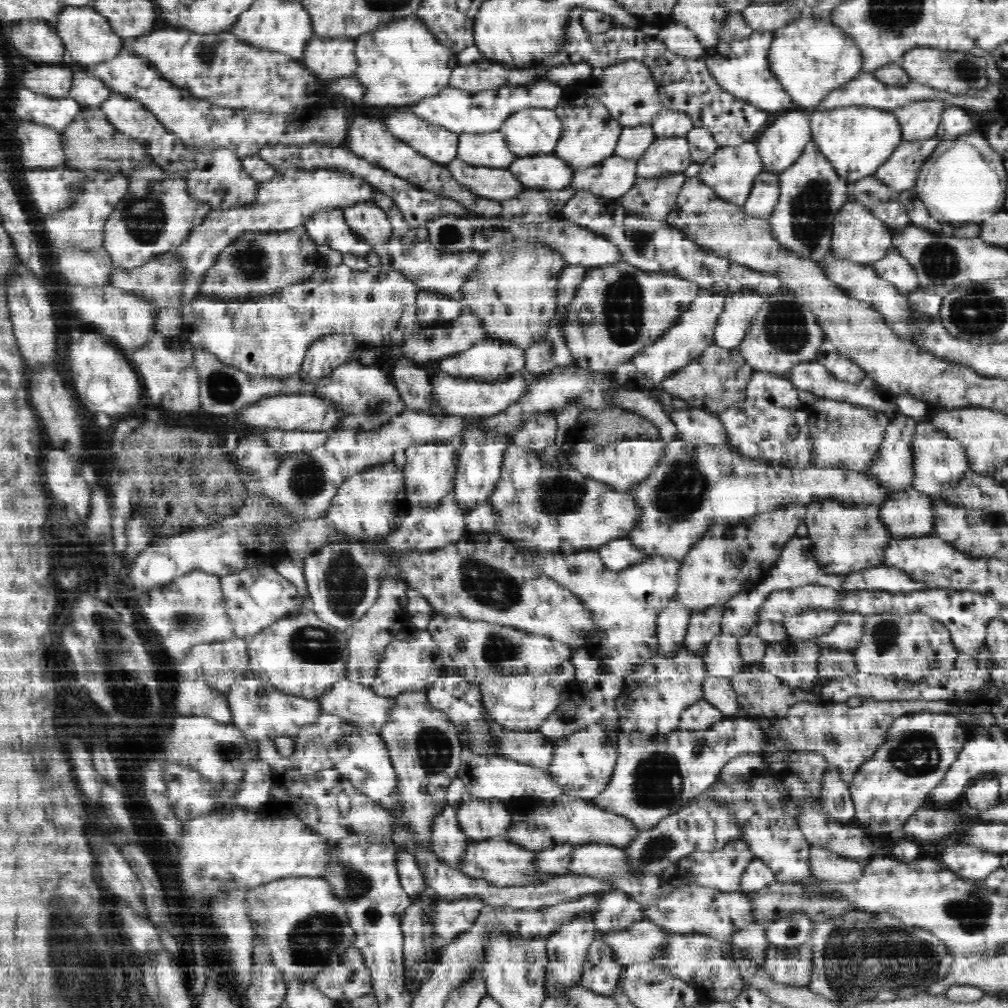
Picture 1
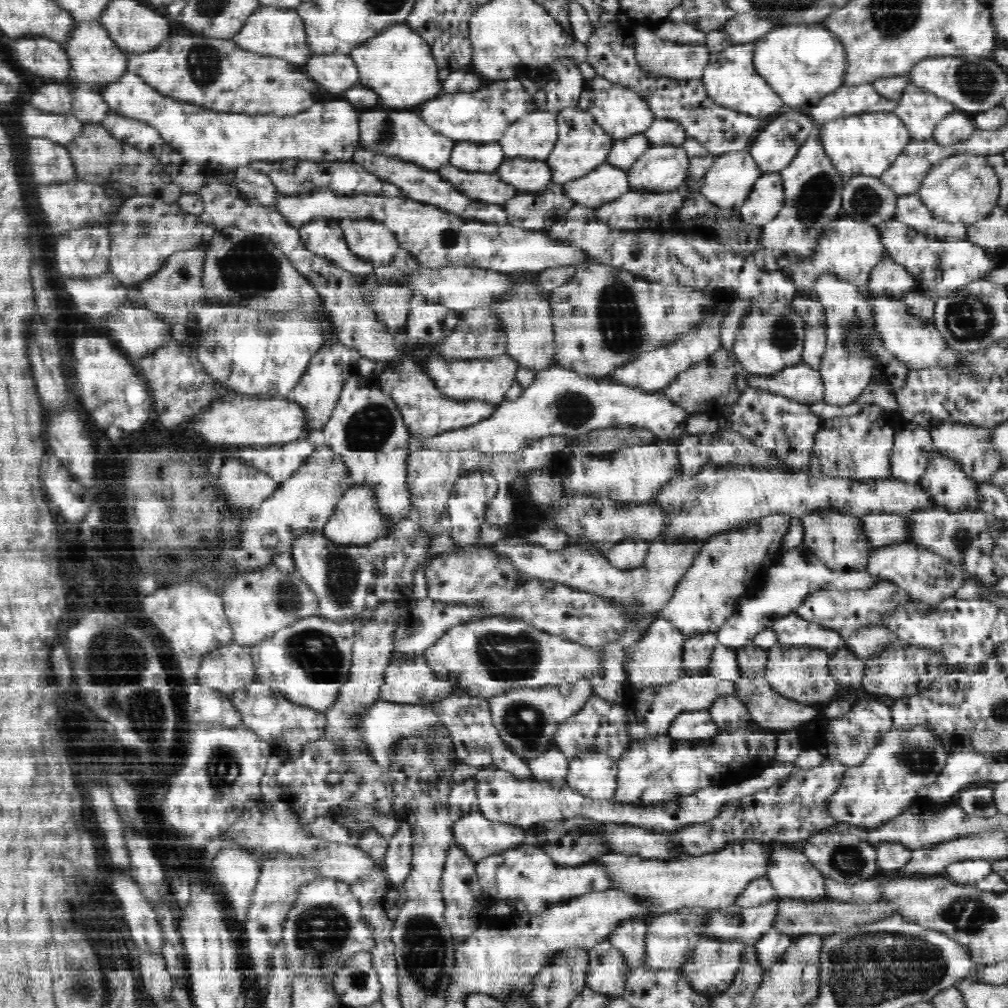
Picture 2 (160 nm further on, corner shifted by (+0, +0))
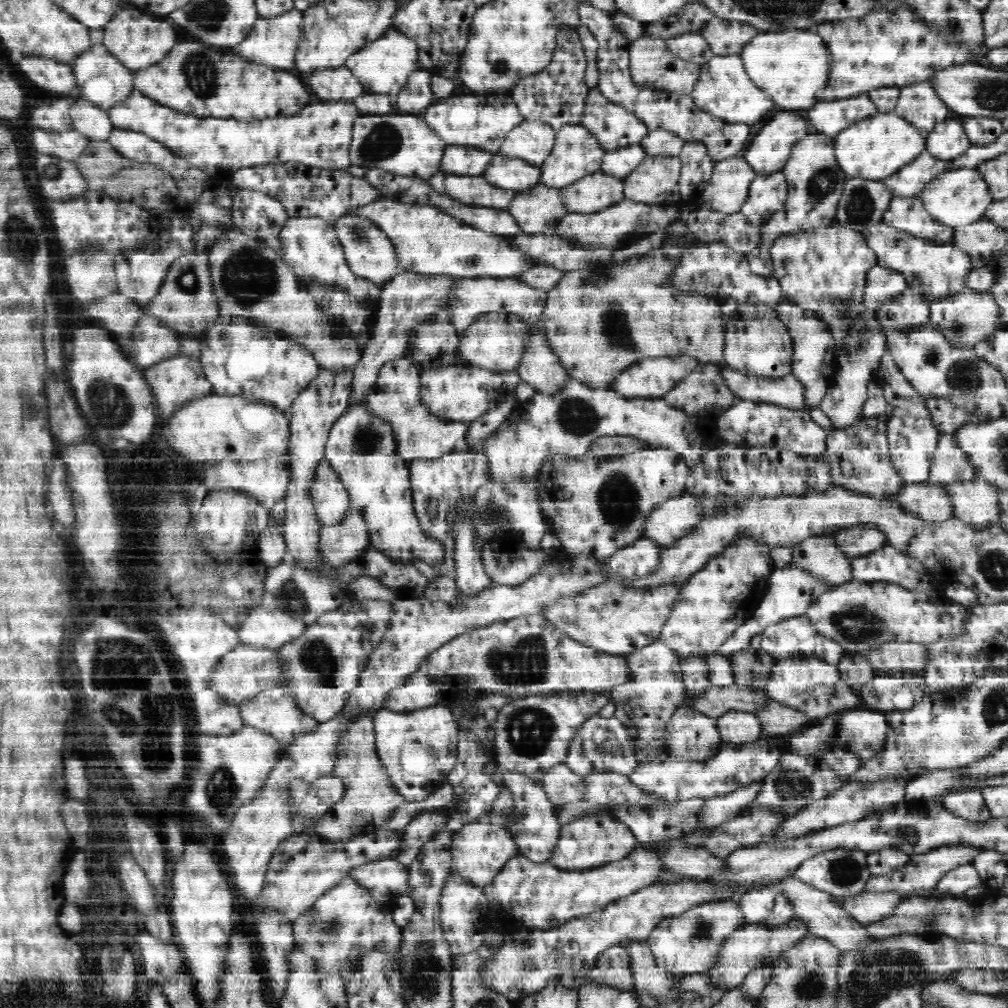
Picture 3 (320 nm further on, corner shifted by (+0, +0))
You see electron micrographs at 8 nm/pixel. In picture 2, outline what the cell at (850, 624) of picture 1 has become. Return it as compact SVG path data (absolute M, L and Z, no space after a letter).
M873 623L868 624L858 627L850 635L844 637L850 638L850 640L846 640L846 646L854 654L858 654L858 658L874 658L881 647L887 643L886 640L893 640L896 636L886 626L874 626Z

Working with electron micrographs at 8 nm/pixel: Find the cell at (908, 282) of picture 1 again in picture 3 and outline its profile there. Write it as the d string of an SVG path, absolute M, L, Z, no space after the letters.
M876 264L868 271L862 305L873 310L880 309L886 301L909 288L904 274Z

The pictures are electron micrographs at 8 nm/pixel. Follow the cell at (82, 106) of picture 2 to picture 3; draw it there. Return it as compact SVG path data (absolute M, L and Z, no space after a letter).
M80 98L72 105L71 118L73 128L85 135L87 140L109 140L113 130L108 110L100 105L90 103L88 99Z

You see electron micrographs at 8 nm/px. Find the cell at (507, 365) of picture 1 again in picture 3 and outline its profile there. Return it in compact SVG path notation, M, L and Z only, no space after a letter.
M470 363L430 367L420 374L420 400L432 416L452 422L472 422L481 419L488 410L498 408L506 396L514 394L521 382L516 370L486 370Z

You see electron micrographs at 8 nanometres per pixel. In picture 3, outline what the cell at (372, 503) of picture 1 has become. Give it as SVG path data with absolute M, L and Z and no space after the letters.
M348 507L338 523L321 528L319 542L324 561L334 567L342 565L369 545L368 522L360 510Z

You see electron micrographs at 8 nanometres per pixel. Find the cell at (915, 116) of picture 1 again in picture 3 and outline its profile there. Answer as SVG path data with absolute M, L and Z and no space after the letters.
M930 80L901 87L895 106L895 114L918 129L918 132L922 133L922 137L926 137L929 132L932 132L936 124L950 118L949 106L931 88Z

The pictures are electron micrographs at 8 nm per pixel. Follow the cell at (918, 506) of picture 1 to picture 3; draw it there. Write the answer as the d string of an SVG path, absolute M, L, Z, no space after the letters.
M874 522L856 523L852 527L841 528L836 536L840 549L849 558L859 557L881 549L888 542L888 537Z

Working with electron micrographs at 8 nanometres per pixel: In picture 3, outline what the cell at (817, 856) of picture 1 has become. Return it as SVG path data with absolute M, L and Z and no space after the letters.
M862 891L859 894L842 895L842 897L844 897L842 902L844 910L863 926L868 922L876 922L878 918L882 919L885 917L884 914L891 914L894 906L902 902L902 896L894 892L880 894L878 891Z

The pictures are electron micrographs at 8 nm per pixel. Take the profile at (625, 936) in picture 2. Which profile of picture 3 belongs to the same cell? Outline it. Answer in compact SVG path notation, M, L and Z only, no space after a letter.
M634 940L626 944L624 948L626 948L630 968L634 973L636 989L645 989L656 997L666 997L666 999L679 997L671 986L673 975L668 974L656 964L656 959L646 940Z

